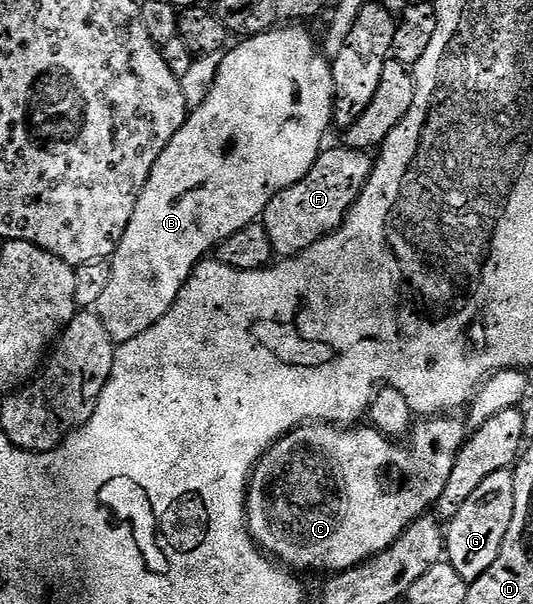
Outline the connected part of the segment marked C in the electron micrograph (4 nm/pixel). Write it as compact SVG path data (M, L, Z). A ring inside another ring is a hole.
M428 417L417 422L403 445L397 445L387 435L371 425L333 425L317 421L295 427L289 435L283 435L265 453L263 458L256 463L255 470L252 471L252 477L248 480L248 531L273 560L279 561L283 566L296 573L301 573L300 571L339 573L348 571L359 563L365 563L367 559L372 559L390 545L394 545L394 541L398 541L400 535L407 530L411 523L416 522L421 515L439 504L442 489L446 489L446 480L450 478L450 469L454 469L454 461L464 445L465 439L470 434L469 428L464 428L463 421L456 418L460 417ZM392 463L400 471L392 471Z

